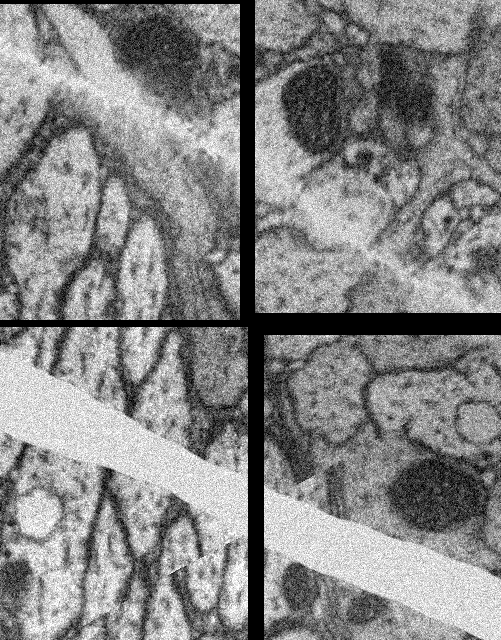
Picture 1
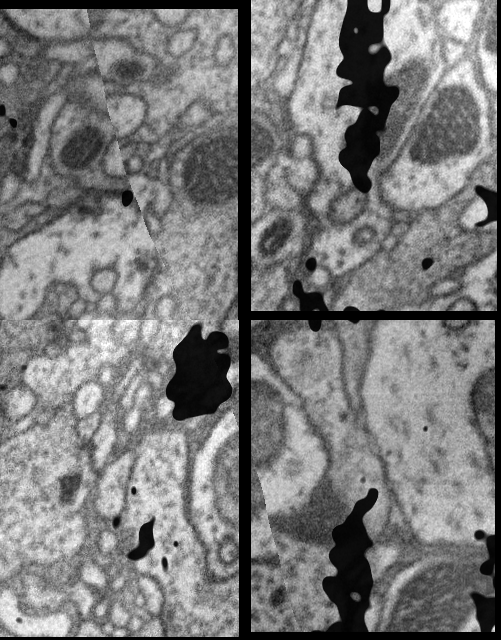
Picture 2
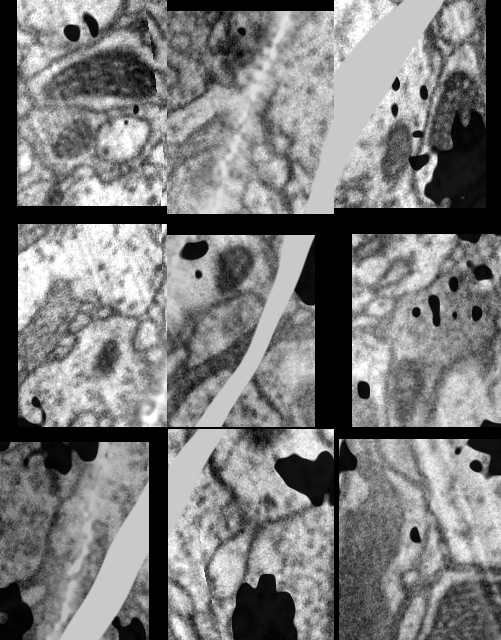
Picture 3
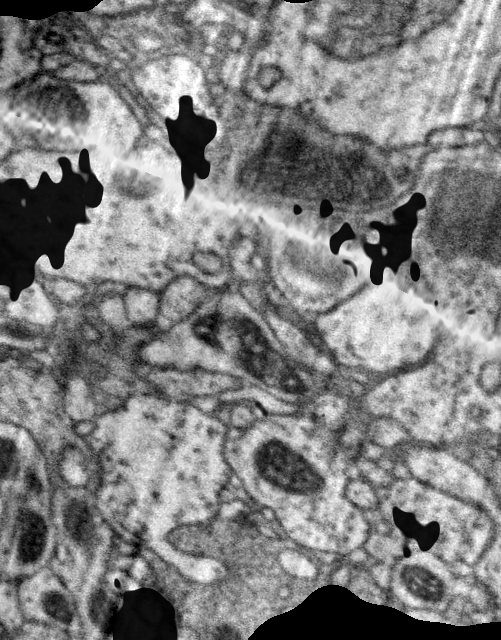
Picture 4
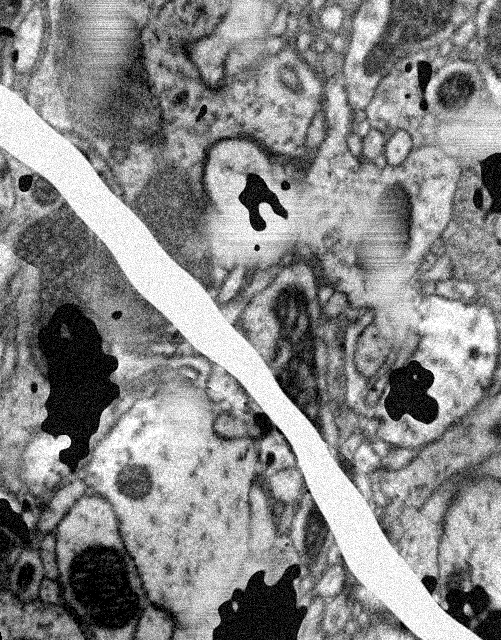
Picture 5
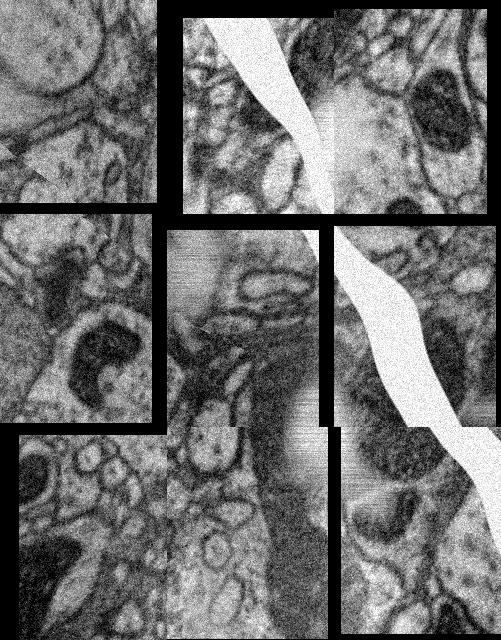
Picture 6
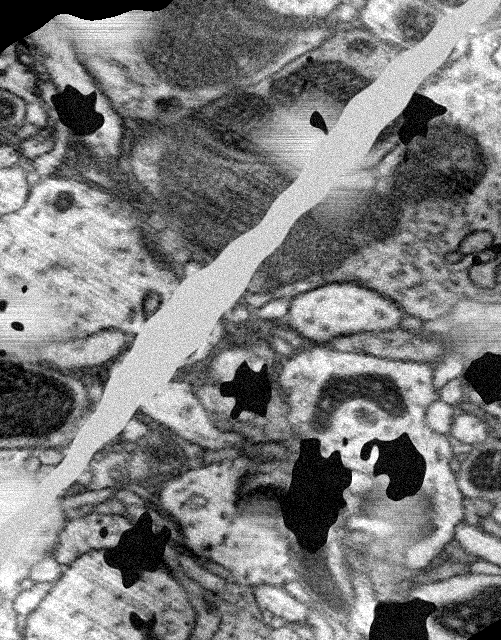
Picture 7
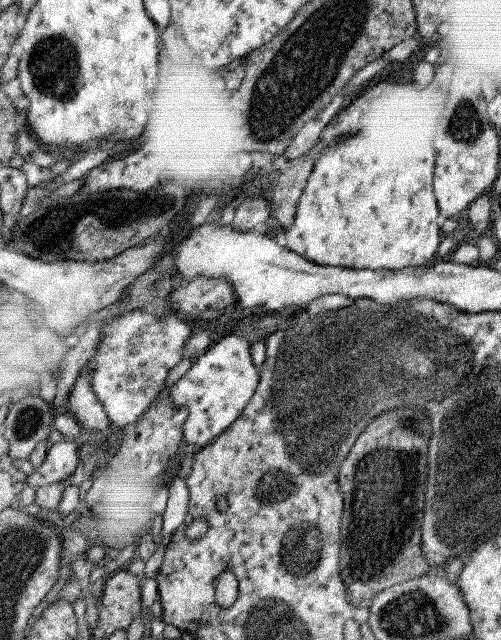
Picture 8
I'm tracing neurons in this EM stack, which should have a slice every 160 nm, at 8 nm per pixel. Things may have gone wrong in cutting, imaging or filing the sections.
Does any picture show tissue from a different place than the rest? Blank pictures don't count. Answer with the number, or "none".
1

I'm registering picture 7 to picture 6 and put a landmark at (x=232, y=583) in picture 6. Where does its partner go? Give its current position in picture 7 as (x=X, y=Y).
(x=496, y=225)

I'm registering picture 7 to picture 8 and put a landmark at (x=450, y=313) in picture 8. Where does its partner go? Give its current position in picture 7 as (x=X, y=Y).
(x=125, y=141)

